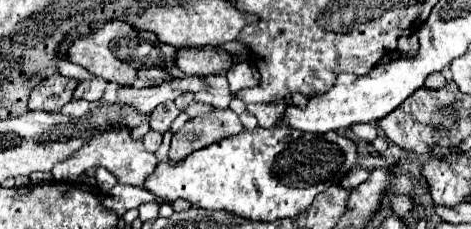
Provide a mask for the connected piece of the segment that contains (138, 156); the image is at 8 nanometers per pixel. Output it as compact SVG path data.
M122 127L122 129L106 129L102 133L92 133L92 139L82 145L82 149L78 149L76 153L72 153L66 161L54 165L52 169L52 177L54 181L64 181L64 183L76 183L76 179L92 169L92 167L106 167L116 179L118 183L128 183L128 185L136 185L142 187L142 181L154 171L158 159L154 153L148 153L144 149L142 139L132 139L132 131Z

